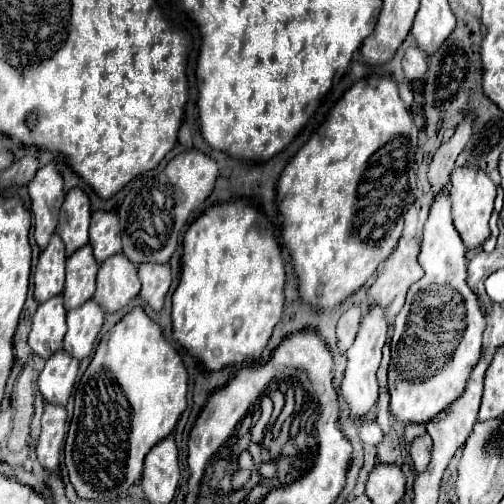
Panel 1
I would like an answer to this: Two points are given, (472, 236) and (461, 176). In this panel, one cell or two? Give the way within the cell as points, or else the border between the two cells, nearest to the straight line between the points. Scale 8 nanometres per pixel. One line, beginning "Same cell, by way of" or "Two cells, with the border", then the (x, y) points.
Same cell, by way of (473, 208)

